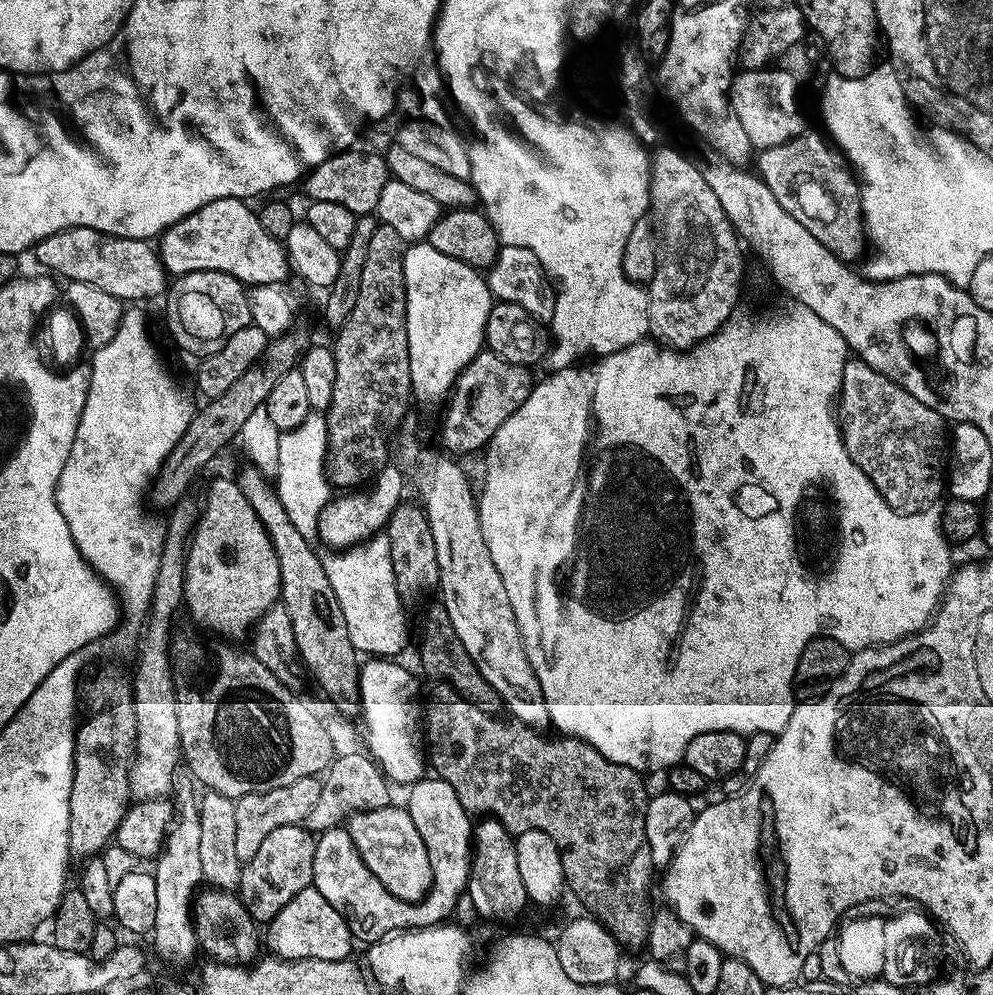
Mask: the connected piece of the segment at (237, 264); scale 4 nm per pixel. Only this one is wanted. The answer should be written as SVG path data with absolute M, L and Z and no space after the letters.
M222 198L202 206L194 214L182 218L176 224L172 224L165 232L158 237L158 255L160 262L164 266L165 273L173 277L185 276L191 272L221 272L230 274L245 286L255 286L257 284L281 283L280 279L284 275L289 275L288 257L282 247L281 241L277 237L266 234L262 226L258 226L255 211L242 200L234 198Z

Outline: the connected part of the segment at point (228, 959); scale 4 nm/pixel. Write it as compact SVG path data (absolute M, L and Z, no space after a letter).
M214 887L204 891L192 901L192 925L196 931L199 951L205 952L209 961L218 964L247 966L253 963L262 952L262 936L261 933L260 936L256 933L257 921L252 919L239 895L221 892L219 888Z

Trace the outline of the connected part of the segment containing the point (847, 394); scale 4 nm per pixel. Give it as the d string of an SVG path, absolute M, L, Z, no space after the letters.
M852 358L845 363L841 372L841 378L838 387L838 429L839 436L844 444L849 459L856 464L857 469L862 471L872 480L872 485L876 487L878 494L882 496L884 501L896 512L923 512L925 508L933 507L939 498L940 492L946 488L946 421L944 417L939 416L932 408L928 408L922 402L918 402L918 398L914 398L894 380L887 380L883 374L874 371L865 360Z

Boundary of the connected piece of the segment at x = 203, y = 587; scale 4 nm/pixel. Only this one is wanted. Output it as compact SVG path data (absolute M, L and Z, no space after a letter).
M235 479L214 481L204 496L204 508L202 504L196 517L196 530L192 534L186 553L183 607L186 612L188 608L194 623L236 640L239 636L249 635L250 629L263 612L277 603L279 594L278 558L274 554L274 546L258 514L254 514L254 510L246 502L240 485Z

